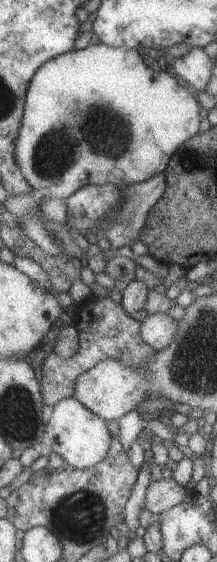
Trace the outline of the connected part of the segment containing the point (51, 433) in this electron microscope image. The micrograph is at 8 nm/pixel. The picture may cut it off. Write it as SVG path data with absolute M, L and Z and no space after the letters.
M72 396L51 410L46 439L43 443L66 460L66 467L72 470L91 468L107 458L114 439L107 428L107 420L98 413L91 412L91 409Z

